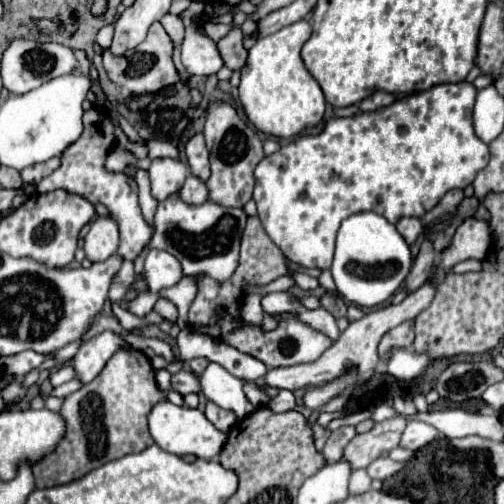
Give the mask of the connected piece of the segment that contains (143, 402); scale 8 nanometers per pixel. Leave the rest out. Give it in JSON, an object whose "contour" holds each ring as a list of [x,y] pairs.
{"contour":[[[134,348],[118,350],[90,384],[84,384],[80,390],[66,396],[60,410],[66,420],[66,434],[54,452],[32,464],[36,486],[50,488],[68,484],[76,478],[82,478],[96,466],[152,446],[154,440],[148,432],[148,414],[156,402],[164,400],[166,394],[156,384],[154,368],[148,356]]]}

